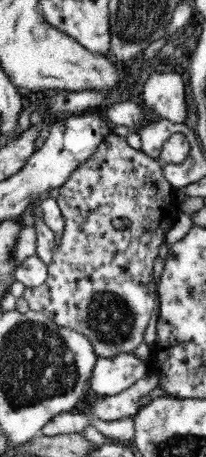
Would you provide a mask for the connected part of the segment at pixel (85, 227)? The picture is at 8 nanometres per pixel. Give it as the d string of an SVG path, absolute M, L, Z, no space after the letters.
M111 131L105 134L97 149L84 162L81 162L65 181L58 187L59 196L56 198L57 206L64 221L61 239L53 248L51 261L48 263L47 279L37 287L25 288L24 298L28 301L31 310L42 313L45 317L52 319L59 326L69 327L77 330L89 339L94 347L97 357L113 357L121 352L134 352L138 345L144 342L145 331L149 327L151 310L155 305L155 284L153 283L153 263L157 255L163 252L164 237L169 228L179 217L180 209L177 203L177 189L167 181L163 175L163 165L178 164L187 159L190 154L190 143L183 131L172 131L167 142L163 144L161 153L156 158L145 155L140 149L132 148L126 142L126 138Z

